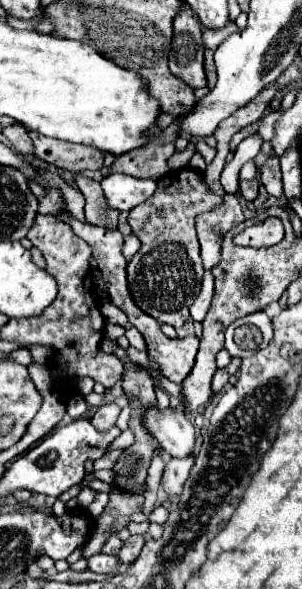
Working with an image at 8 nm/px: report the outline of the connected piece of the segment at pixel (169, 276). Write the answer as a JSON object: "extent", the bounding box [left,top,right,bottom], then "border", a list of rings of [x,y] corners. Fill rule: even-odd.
{"extent":[128,167,224,329],"border":[[[182,167],[178,171],[166,173],[158,181],[156,193],[130,211],[128,223],[142,247],[128,263],[128,285],[136,305],[156,321],[178,329],[190,319],[188,309],[198,297],[204,277],[194,219],[200,213],[218,209],[222,203],[224,199],[212,193],[206,185],[202,171],[194,167]],[[158,209],[164,209],[164,213],[160,215]]]}

